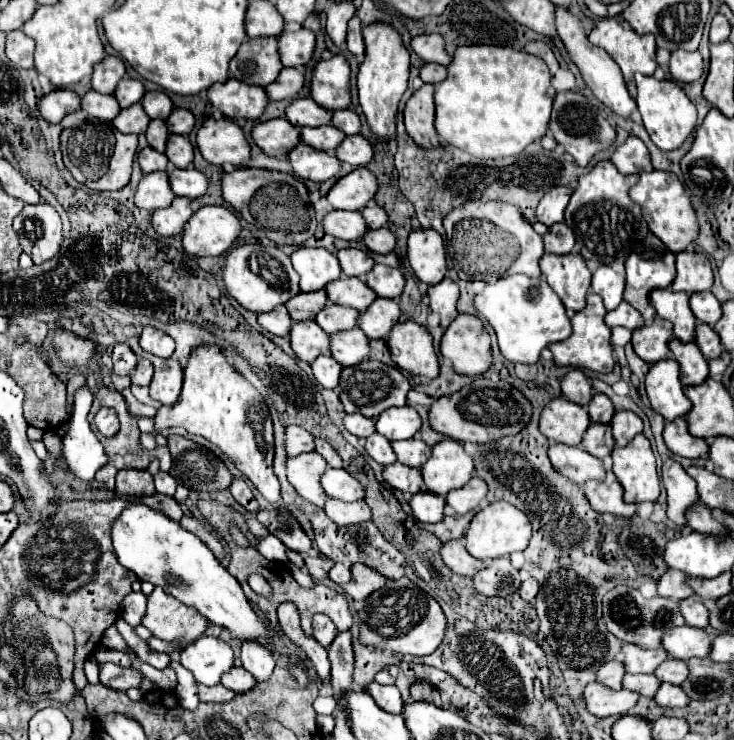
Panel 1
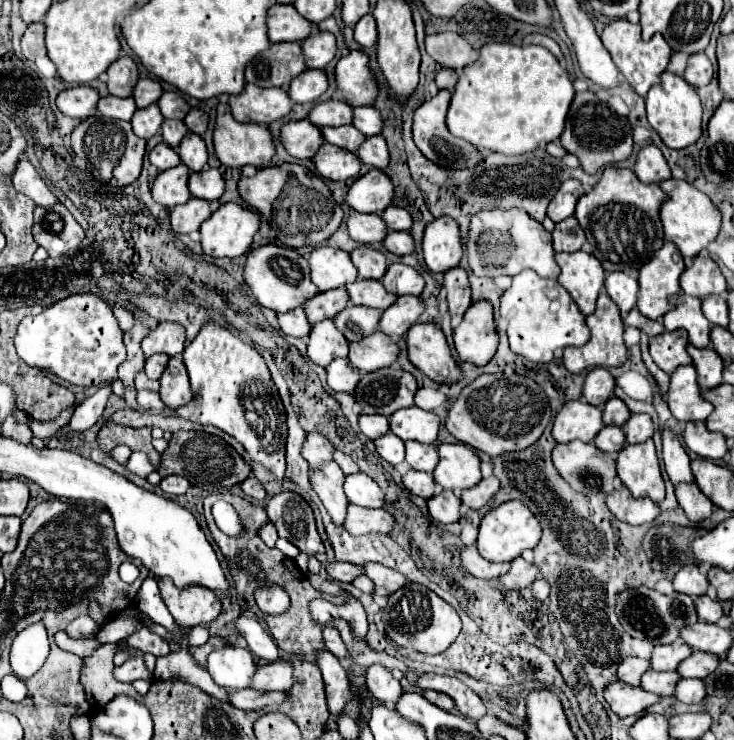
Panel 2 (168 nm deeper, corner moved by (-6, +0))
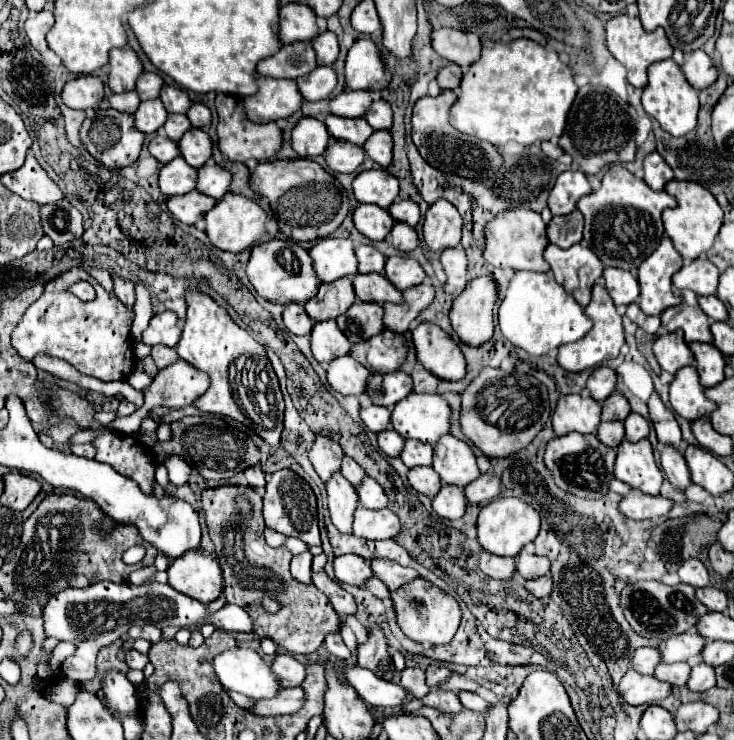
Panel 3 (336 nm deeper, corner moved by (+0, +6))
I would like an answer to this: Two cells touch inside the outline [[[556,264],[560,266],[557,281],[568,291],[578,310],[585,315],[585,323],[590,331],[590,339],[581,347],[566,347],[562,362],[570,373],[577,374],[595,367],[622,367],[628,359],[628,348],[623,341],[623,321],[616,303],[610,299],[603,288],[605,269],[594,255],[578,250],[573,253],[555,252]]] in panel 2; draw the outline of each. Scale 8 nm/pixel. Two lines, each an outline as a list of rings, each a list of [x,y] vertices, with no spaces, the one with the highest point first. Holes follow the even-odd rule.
[[[581,250],[555,252],[555,260],[561,270],[557,278],[559,285],[570,293],[582,315],[593,313],[606,276],[600,261]]]
[[[601,290],[598,294],[596,310],[585,316],[585,323],[590,331],[590,339],[581,347],[566,347],[563,351],[562,362],[570,373],[577,374],[595,367],[622,367],[628,359],[628,348],[623,341],[623,321],[620,310],[610,296]]]

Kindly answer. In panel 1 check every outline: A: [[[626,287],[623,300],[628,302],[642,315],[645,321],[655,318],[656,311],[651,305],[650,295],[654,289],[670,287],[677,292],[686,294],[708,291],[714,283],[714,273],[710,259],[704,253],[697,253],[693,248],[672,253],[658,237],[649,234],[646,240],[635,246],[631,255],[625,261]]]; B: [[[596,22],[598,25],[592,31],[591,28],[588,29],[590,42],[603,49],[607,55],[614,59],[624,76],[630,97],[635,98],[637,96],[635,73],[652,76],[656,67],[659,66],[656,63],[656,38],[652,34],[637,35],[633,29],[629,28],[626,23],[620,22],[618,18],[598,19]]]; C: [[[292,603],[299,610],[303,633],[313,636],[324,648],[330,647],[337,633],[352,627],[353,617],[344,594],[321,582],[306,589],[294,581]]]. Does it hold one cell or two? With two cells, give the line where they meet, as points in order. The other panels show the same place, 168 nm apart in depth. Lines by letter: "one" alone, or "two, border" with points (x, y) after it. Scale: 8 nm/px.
A: two, border (675, 254), (674, 265), (676, 272), (670, 286)
B: one
C: two, border (338, 632), (325, 614), (318, 613), (312, 619), (313, 635)

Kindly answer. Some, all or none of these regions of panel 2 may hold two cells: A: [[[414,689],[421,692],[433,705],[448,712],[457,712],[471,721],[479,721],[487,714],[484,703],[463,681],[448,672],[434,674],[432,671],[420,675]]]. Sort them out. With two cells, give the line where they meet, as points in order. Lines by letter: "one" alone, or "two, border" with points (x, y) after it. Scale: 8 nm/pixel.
A: two, border (420, 691), (430, 688), (445, 692), (453, 701), (454, 710)

